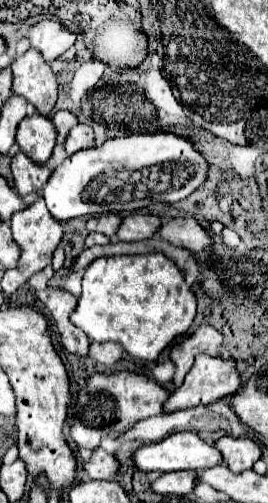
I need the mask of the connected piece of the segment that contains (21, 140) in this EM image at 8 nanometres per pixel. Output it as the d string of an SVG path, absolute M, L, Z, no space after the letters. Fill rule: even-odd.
M33 113L17 127L17 145L35 163L45 163L55 147L55 135L57 131L51 119L41 113Z

